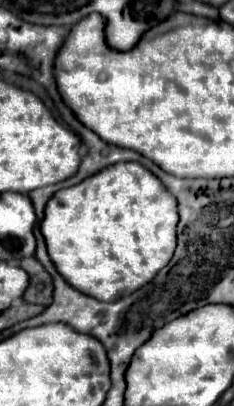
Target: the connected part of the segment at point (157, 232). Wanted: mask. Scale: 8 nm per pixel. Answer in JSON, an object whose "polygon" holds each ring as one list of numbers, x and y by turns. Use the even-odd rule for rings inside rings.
{"polygon":[[118,162,118,164,112,164,112,166,96,172,94,176,88,176,86,180,82,180,80,184,76,184,76,186,72,186,72,188,64,188,64,190,56,192,56,194,48,200,48,204,46,204,44,220,42,220,42,224,40,224,40,232,42,232,44,240,46,240,50,260,54,262,56,270,62,274,62,278,64,278,72,288,76,288,78,292,82,292,82,294,86,294,86,296,92,296,92,298,96,298,96,300,100,300,100,302,116,302,116,300,124,298,126,294,136,292,138,288,142,288,144,284,148,284,148,282,156,276,156,272,170,262,170,258,172,258,172,254,174,254,174,248,176,248,176,224,178,224,176,198,172,198,172,194,166,192,166,188,162,186,162,182,160,182,150,170,146,170,146,168,144,168,142,164,138,164,138,162]]}

